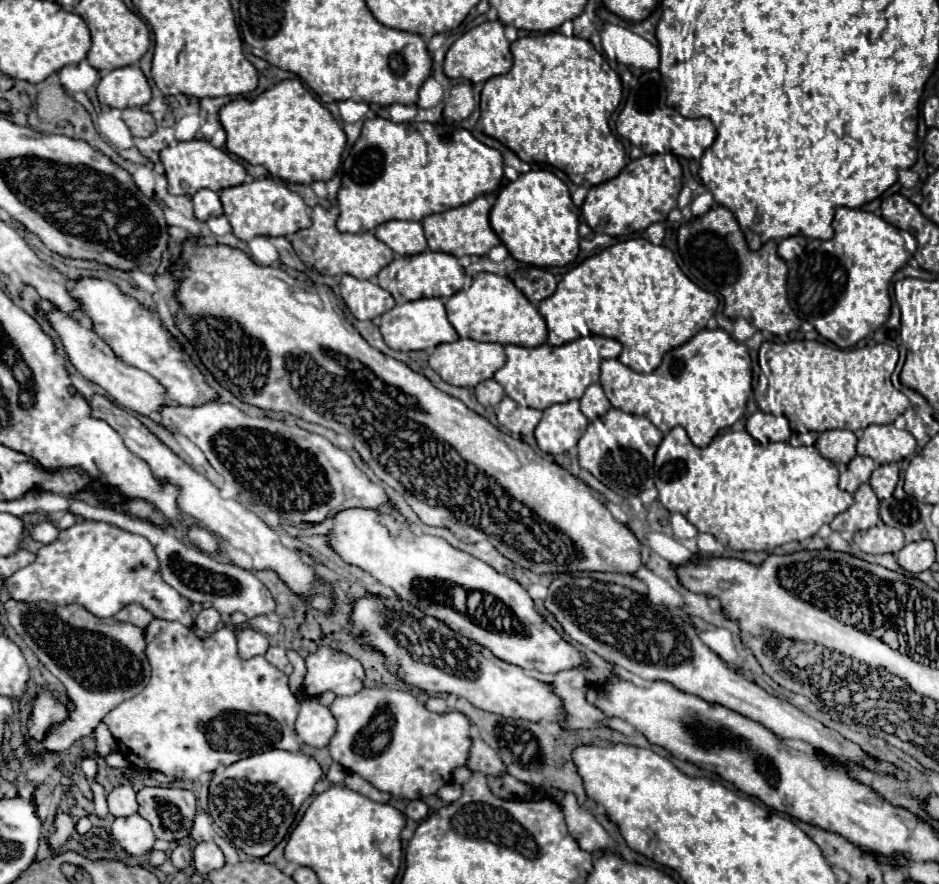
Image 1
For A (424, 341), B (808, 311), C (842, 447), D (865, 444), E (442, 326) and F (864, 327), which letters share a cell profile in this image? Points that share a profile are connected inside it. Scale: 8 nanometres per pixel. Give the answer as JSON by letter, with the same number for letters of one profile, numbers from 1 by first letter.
{"A":1,"B":2,"C":3,"D":4,"E":1,"F":2}

